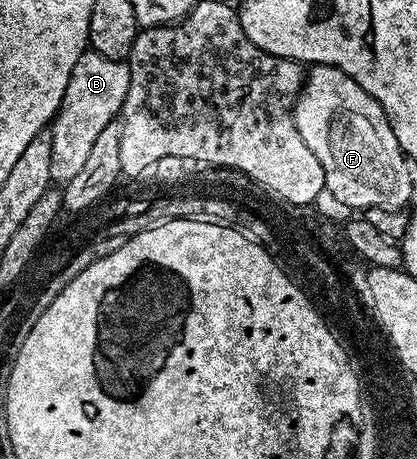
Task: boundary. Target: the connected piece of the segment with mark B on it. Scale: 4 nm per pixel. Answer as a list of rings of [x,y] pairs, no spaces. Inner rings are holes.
[[[85,50],[82,58],[78,58],[78,66],[74,66],[74,74],[70,74],[60,111],[50,125],[50,178],[57,185],[66,185],[70,178],[77,176],[87,161],[98,134],[102,134],[103,128],[119,117],[126,90],[130,86],[131,73],[125,61],[111,60],[91,50]]]

